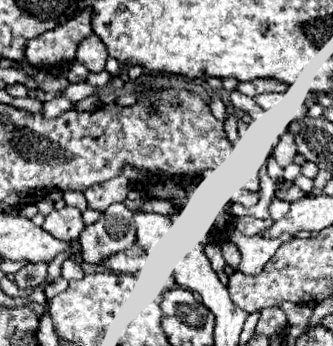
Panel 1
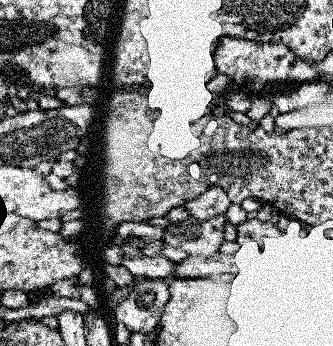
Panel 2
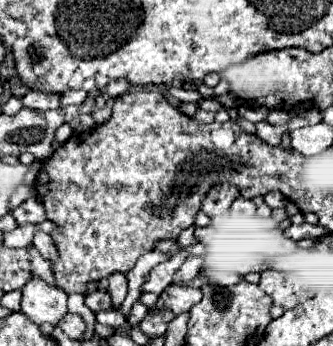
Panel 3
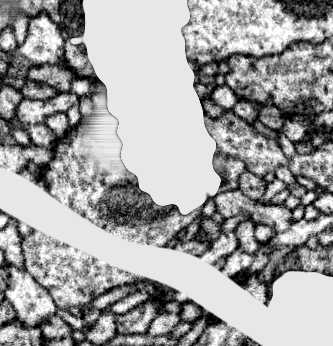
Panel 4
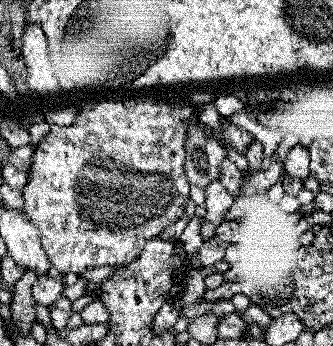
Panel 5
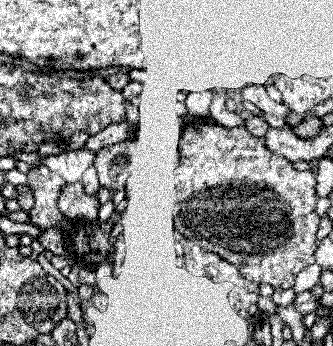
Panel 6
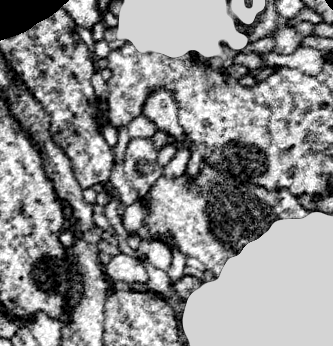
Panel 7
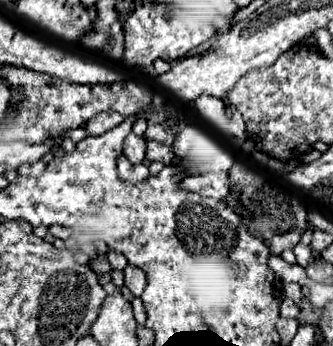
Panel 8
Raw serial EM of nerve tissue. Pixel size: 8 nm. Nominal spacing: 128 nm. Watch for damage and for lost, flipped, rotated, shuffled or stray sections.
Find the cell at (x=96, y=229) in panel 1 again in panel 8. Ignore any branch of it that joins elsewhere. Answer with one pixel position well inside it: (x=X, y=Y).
(x=134, y=147)

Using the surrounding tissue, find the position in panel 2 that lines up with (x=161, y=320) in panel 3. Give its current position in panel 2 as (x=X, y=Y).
(x=143, y=320)

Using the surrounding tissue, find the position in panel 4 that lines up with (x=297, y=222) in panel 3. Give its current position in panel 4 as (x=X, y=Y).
(x=309, y=200)

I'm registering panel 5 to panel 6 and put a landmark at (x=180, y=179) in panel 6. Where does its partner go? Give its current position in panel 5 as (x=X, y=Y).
(x=162, y=161)

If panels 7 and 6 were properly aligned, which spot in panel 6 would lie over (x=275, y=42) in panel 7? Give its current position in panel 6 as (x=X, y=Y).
(x=75, y=329)

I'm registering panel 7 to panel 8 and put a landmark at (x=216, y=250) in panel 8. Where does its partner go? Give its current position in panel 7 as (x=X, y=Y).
(x=267, y=163)

